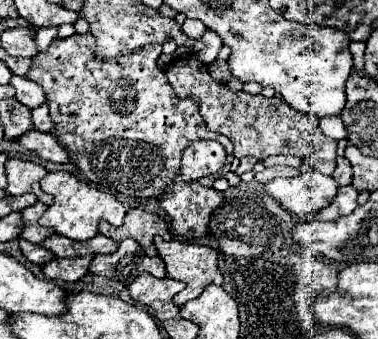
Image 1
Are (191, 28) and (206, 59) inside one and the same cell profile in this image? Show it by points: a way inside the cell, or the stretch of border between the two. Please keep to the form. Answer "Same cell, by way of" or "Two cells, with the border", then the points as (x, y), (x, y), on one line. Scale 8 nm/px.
Two cells, with the border (194, 39), (199, 38), (207, 30), (207, 28)

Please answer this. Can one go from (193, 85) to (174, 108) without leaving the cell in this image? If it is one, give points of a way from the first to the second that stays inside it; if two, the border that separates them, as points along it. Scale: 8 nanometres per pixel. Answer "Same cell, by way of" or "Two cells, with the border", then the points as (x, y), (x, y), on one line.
Two cells, with the border (165, 70), (166, 80), (174, 89), (176, 96), (179, 96), (181, 99), (192, 99), (195, 101), (209, 129)

